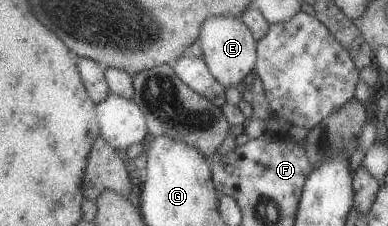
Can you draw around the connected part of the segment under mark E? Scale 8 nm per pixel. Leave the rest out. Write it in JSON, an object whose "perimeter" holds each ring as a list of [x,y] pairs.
{"perimeter":[[[211,16],[204,21],[200,29],[200,38],[197,41],[203,51],[203,59],[209,71],[225,89],[245,83],[247,75],[254,73],[257,59],[258,41],[241,18],[231,16]]]}

